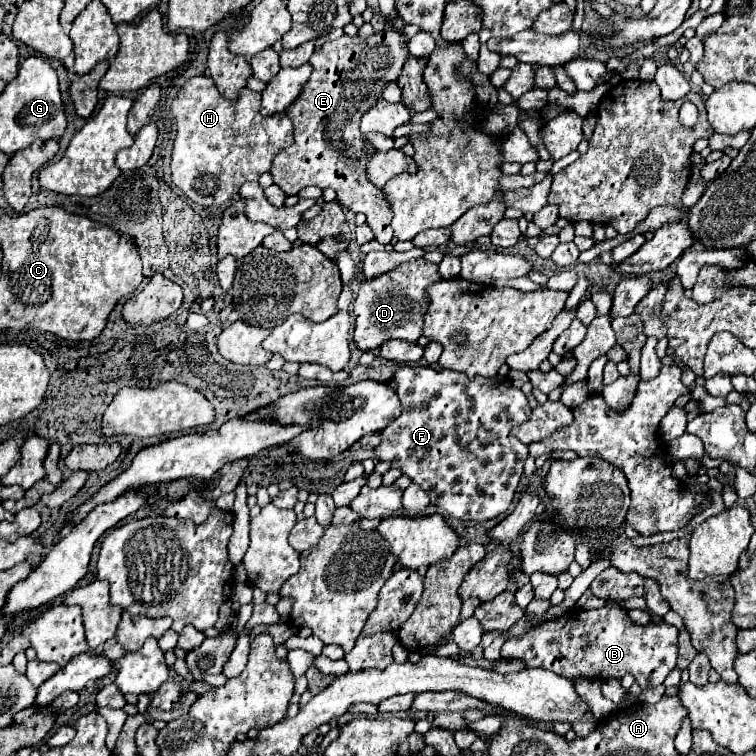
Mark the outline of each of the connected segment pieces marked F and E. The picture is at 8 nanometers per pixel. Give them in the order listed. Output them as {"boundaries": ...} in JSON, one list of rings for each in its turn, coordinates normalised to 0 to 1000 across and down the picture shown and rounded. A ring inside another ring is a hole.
{"boundaries":[[[[563,483],[526,485],[521,491],[521,509],[532,533],[532,549],[503,573],[503,586],[495,591],[497,607],[516,612],[519,620],[540,628],[545,639],[556,642],[566,652],[571,668],[587,681],[616,689],[646,689],[664,681],[680,660],[693,610],[698,604],[698,591],[677,575],[677,567],[696,560],[704,546],[696,522],[688,515],[675,520],[677,504],[672,499],[656,496],[651,501],[640,501],[630,496],[622,501],[614,491],[577,491]]],[[[516,36],[495,44],[487,54],[452,46],[444,54],[429,57],[426,65],[410,75],[415,94],[397,131],[376,147],[389,165],[389,189],[365,205],[357,224],[362,242],[370,245],[378,258],[392,258],[405,245],[444,250],[444,266],[468,282],[481,282],[497,319],[508,324],[521,313],[516,300],[519,279],[505,250],[484,237],[481,221],[497,197],[479,187],[476,155],[505,126],[508,110],[529,102],[529,91],[540,75],[534,54],[537,49]]]]}

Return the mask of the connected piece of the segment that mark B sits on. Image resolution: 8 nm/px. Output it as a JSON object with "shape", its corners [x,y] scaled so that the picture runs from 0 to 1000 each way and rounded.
{"shape":[[[783,806],[751,811],[738,819],[704,829],[690,845],[672,845],[664,853],[667,872],[688,872],[696,882],[720,882],[746,893],[746,898],[823,898],[828,890],[839,893],[841,903],[854,909],[876,906],[881,893],[894,882],[897,869],[897,832],[884,824],[839,827],[828,808],[820,806]]]}

